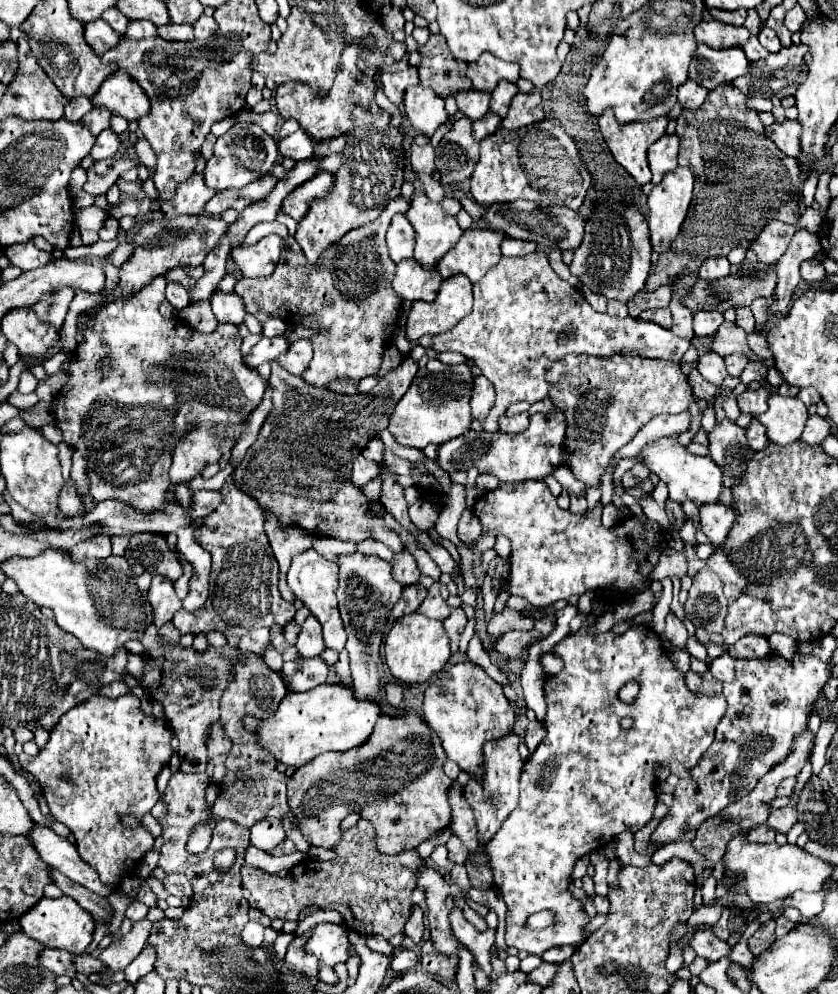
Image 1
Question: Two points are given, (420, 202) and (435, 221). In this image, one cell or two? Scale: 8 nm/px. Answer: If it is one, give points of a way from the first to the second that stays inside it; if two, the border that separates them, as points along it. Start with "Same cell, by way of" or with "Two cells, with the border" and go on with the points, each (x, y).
Same cell, by way of (425, 209)

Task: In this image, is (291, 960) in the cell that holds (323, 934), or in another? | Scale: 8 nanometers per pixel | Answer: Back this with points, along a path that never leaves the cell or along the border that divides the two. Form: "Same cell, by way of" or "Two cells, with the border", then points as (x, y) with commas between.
Two cells, with the border (310, 934), (310, 938), (308, 944), (306, 945), (306, 949), (311, 954), (314, 954), (320, 961)

